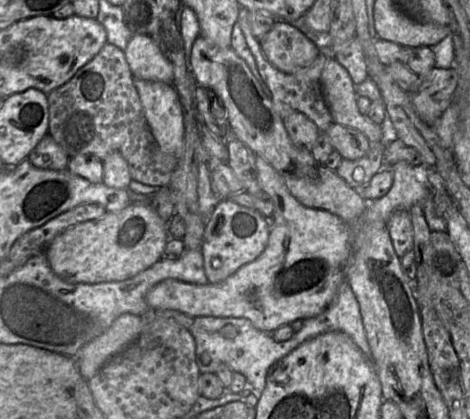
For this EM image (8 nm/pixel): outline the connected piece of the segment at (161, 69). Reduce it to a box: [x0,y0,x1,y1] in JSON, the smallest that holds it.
[124,35,173,84]

